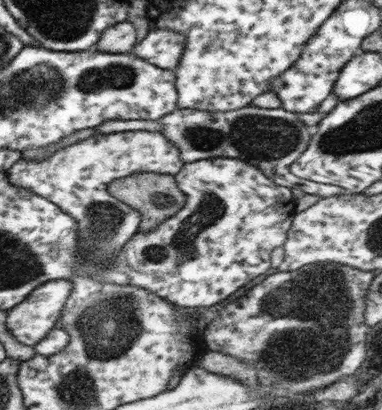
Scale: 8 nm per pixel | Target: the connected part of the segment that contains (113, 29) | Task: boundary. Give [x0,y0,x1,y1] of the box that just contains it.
[86,20,136,53]

